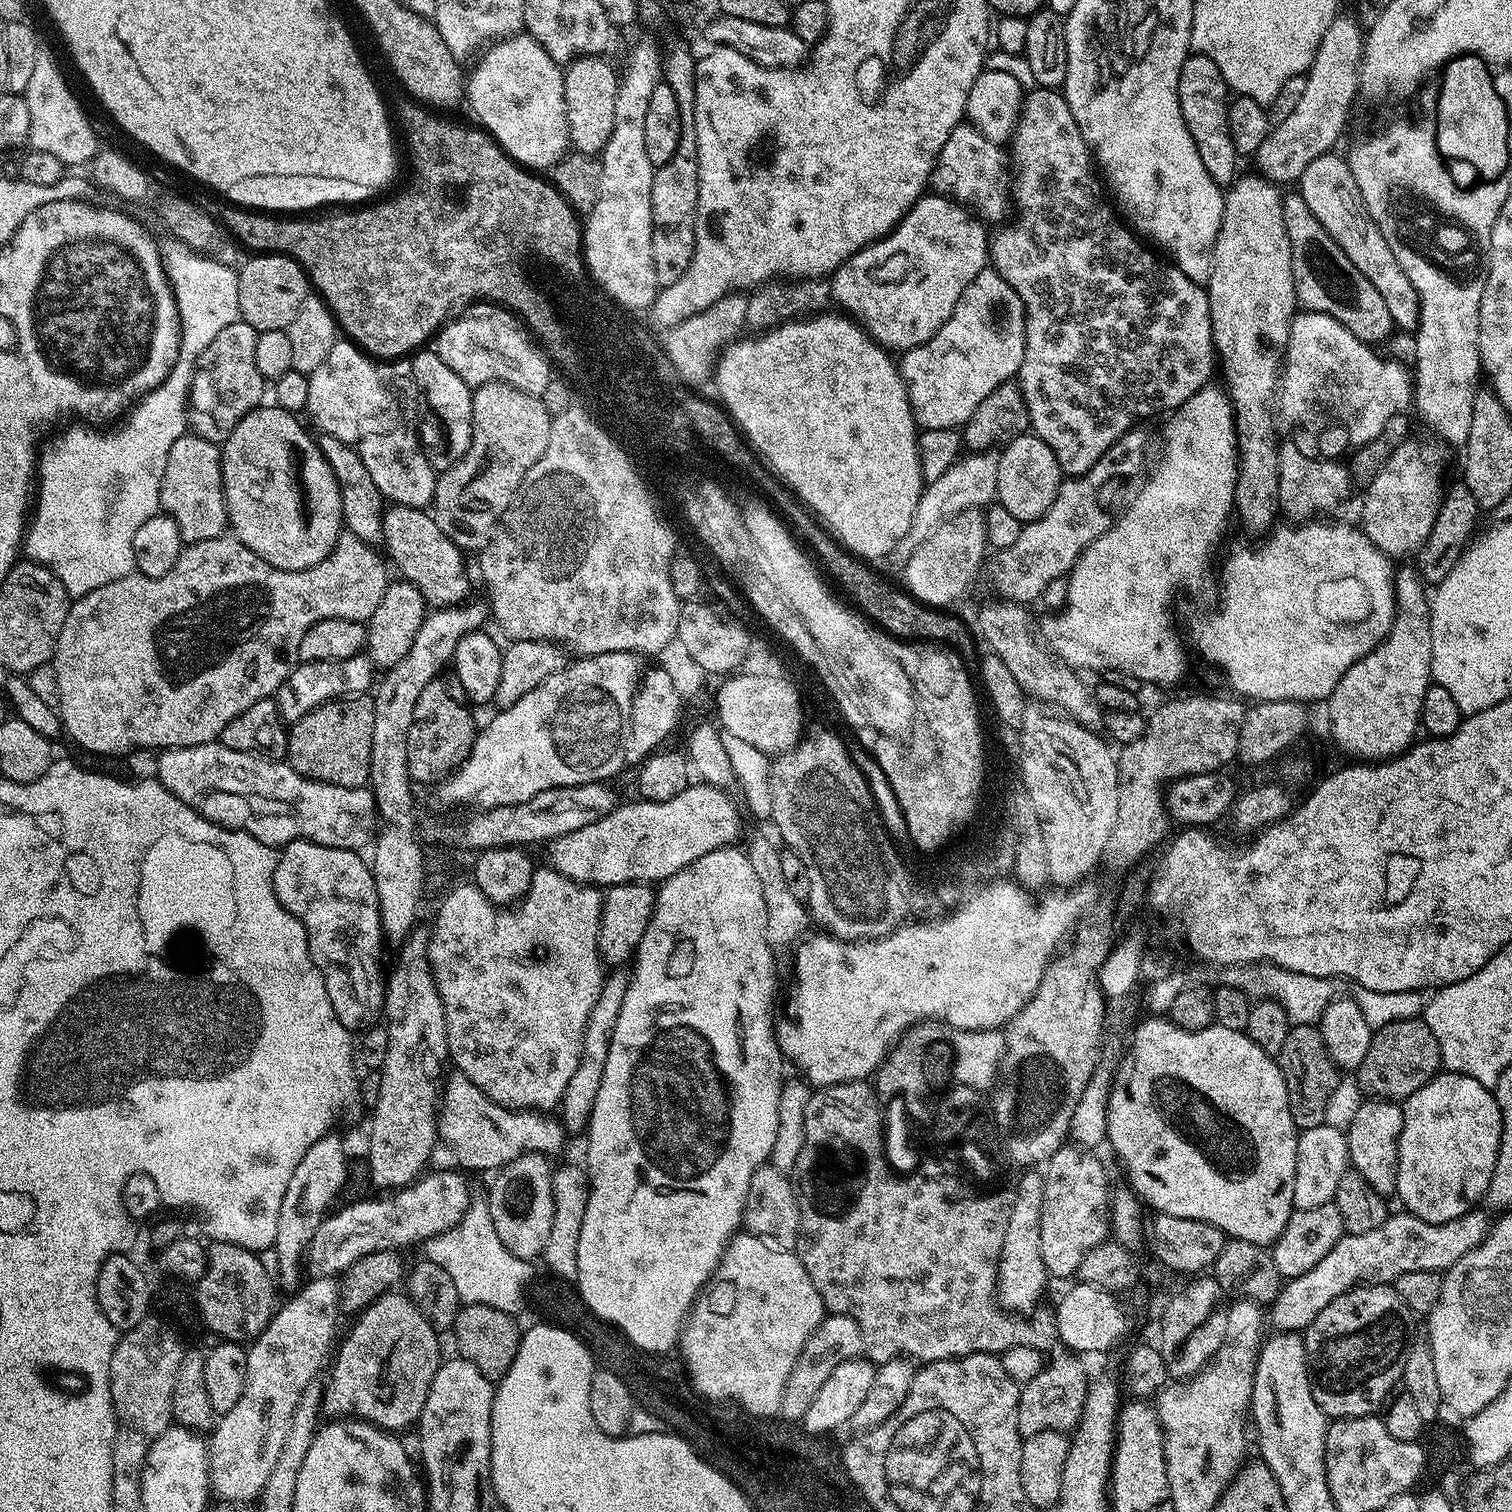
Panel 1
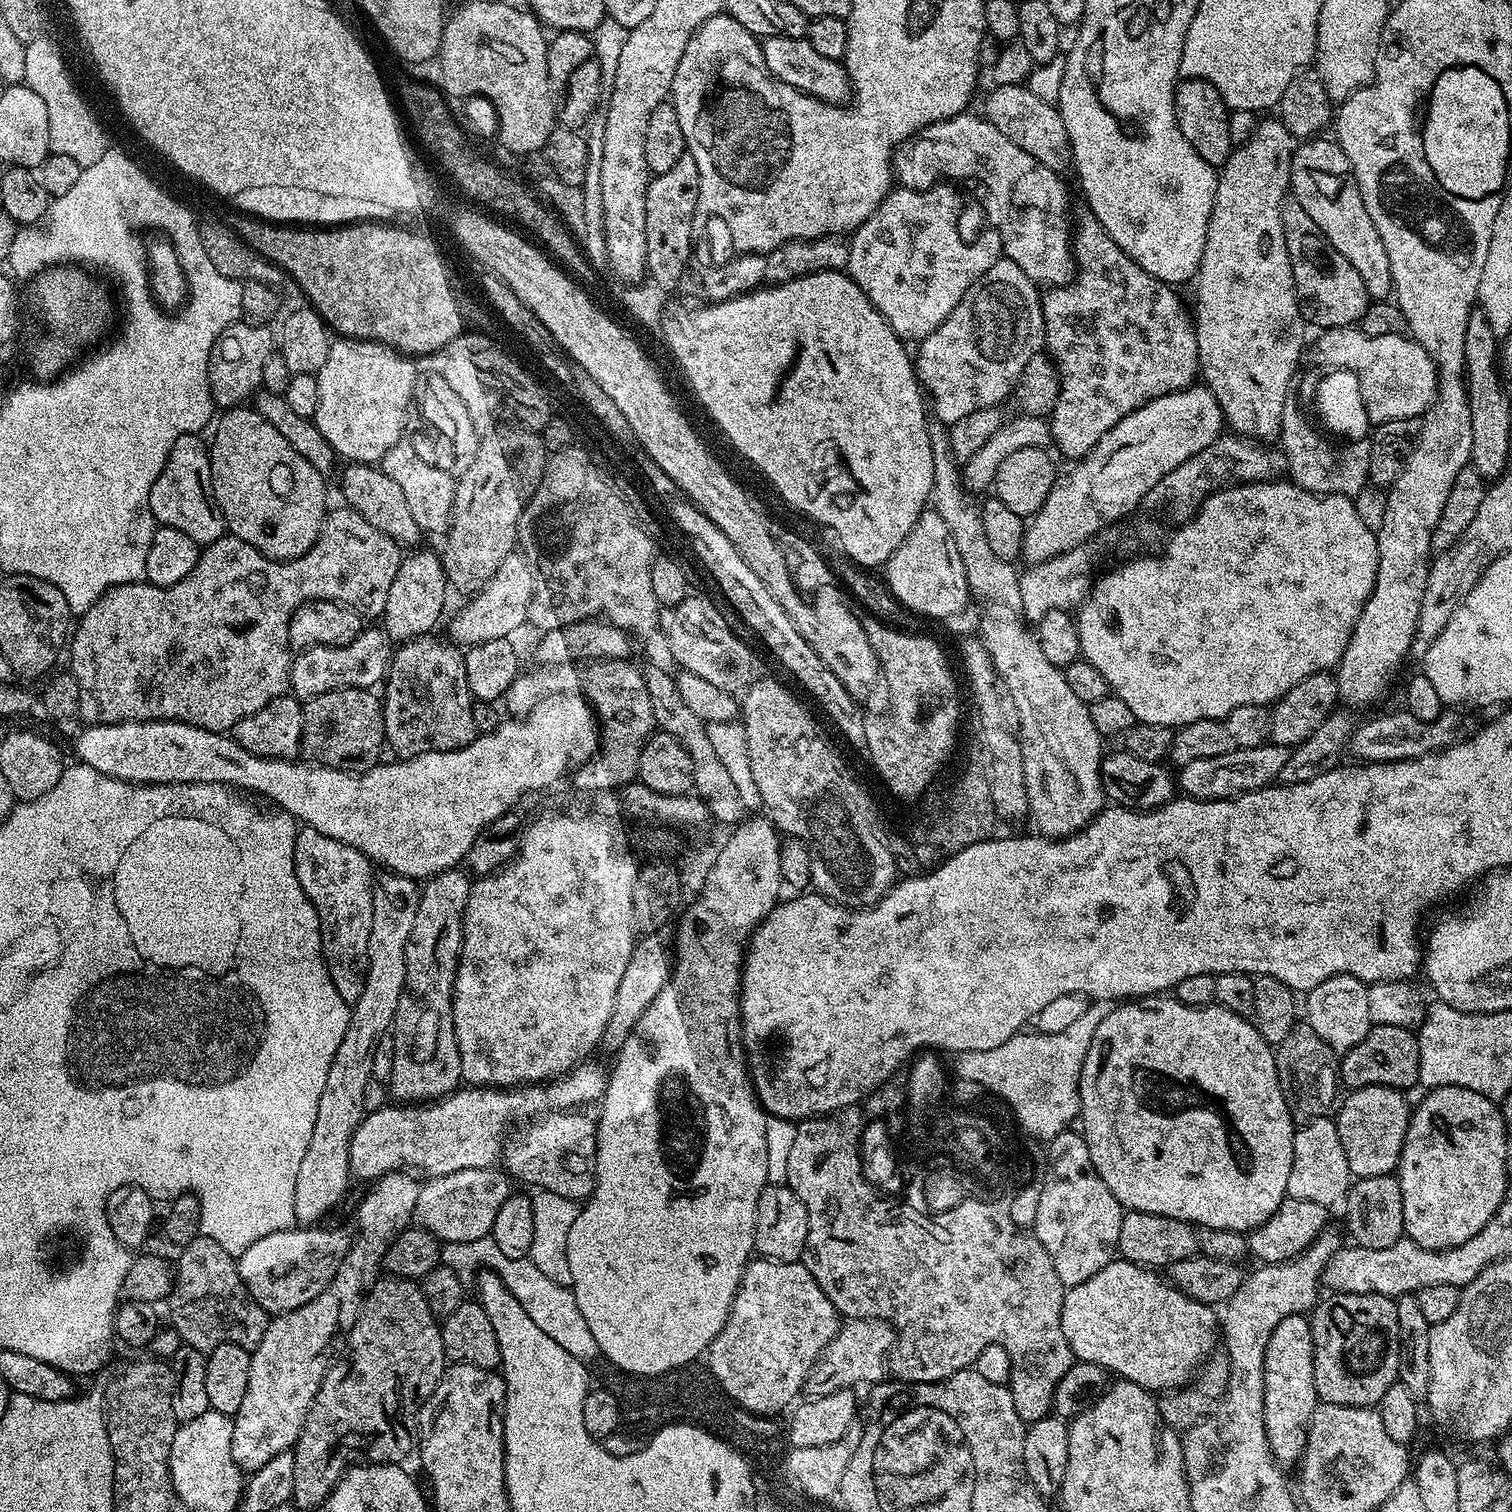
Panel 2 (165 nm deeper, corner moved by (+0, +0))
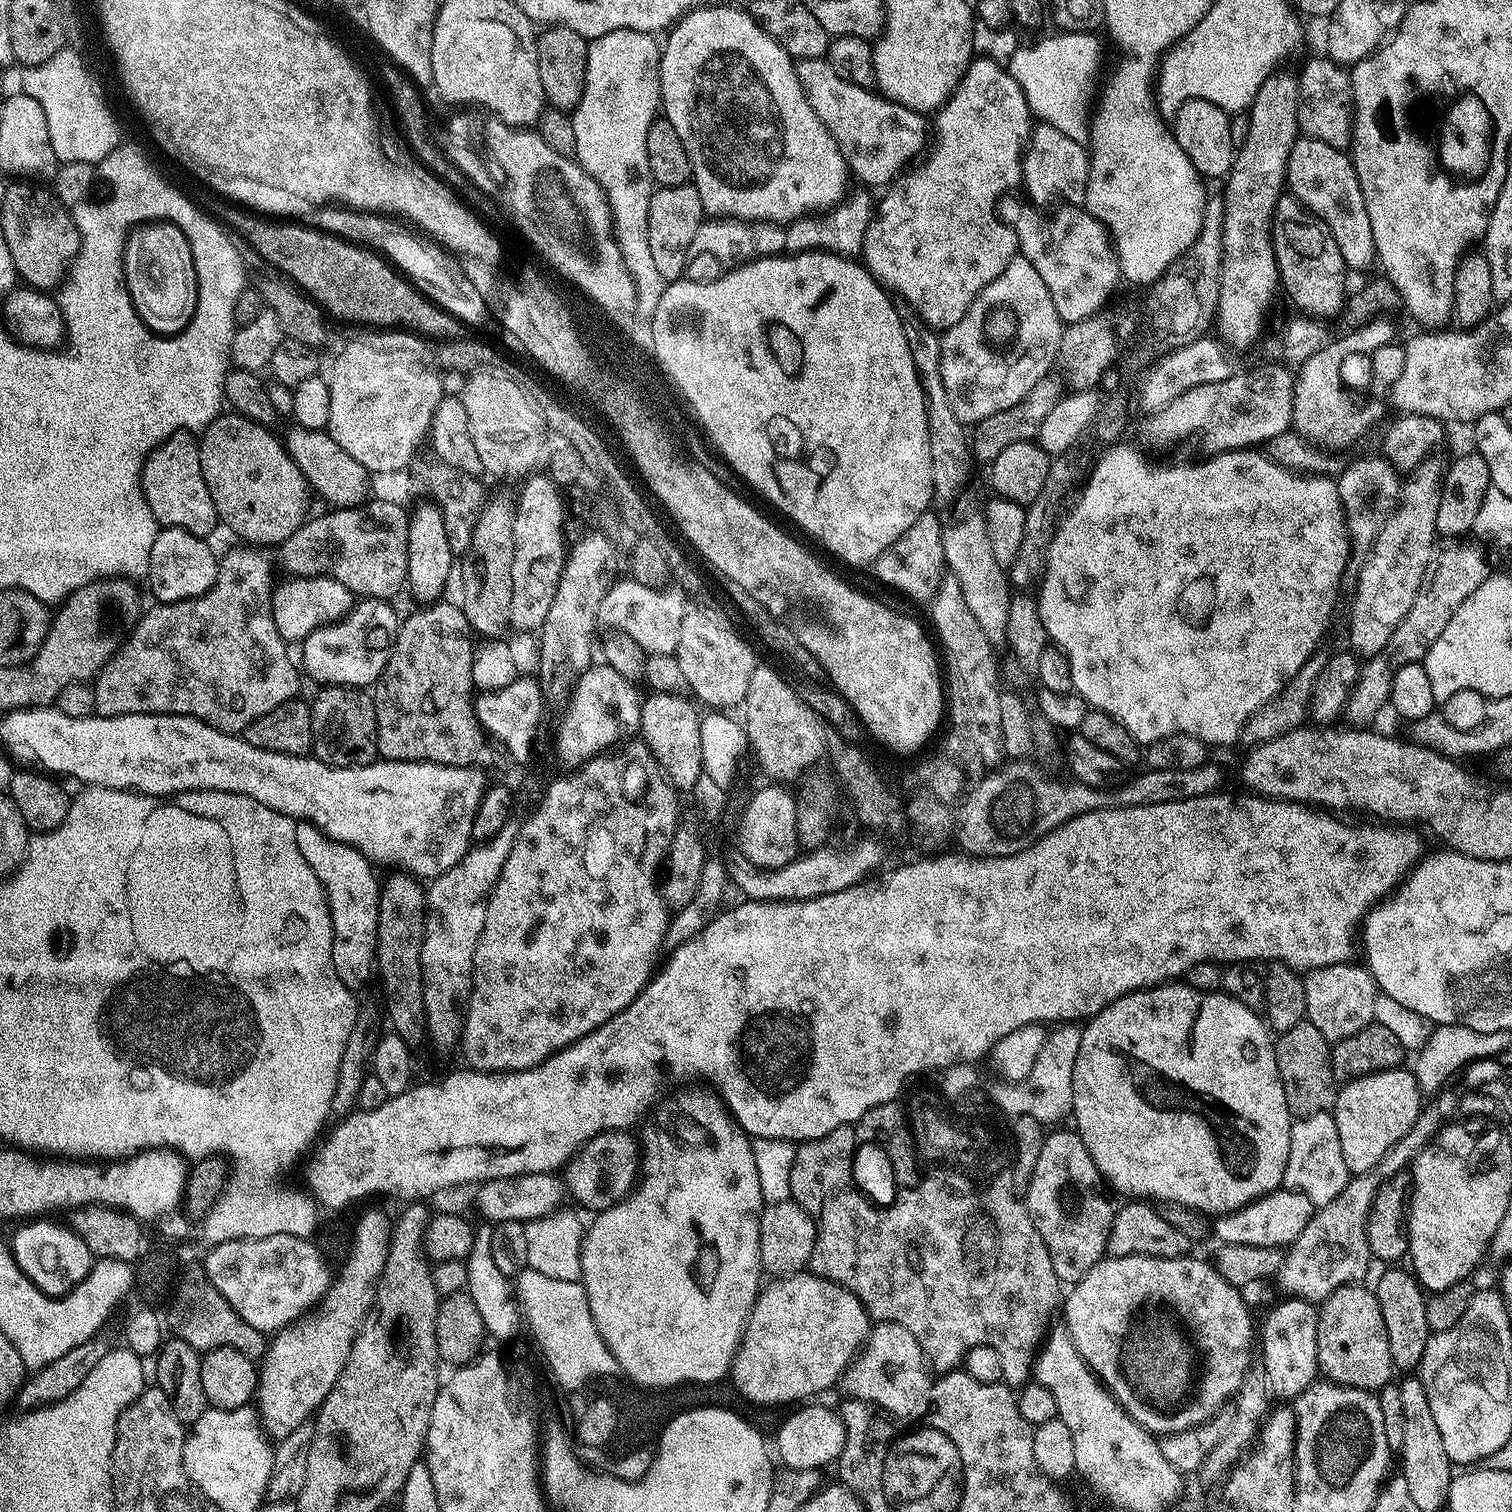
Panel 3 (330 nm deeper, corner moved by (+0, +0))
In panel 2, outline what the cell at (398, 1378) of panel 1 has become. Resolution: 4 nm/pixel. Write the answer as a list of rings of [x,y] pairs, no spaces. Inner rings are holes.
[[[399,1278],[377,1279],[354,1326],[346,1333],[338,1359],[322,1378],[322,1386],[314,1394],[314,1402],[308,1407],[302,1430],[291,1449],[295,1507],[315,1510],[335,1490],[350,1462],[357,1459],[356,1452],[368,1452],[367,1459],[373,1464],[400,1464],[411,1452],[413,1455],[418,1444],[418,1410],[424,1407],[445,1371],[438,1317],[430,1310],[419,1283]]]

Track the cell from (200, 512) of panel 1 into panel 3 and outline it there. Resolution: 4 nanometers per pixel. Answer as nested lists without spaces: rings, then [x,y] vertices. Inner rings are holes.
[[[182,431],[167,436],[146,458],[144,469],[140,475],[140,485],[157,525],[165,528],[181,528],[190,534],[205,538],[211,537],[211,532],[218,528],[216,507],[210,498],[210,490],[206,490],[206,478],[202,478],[200,445],[193,433]]]

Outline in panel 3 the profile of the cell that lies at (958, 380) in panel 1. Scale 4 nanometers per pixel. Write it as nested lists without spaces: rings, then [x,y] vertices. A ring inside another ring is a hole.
[[[1017,254],[1010,266],[1006,266],[1006,270],[1002,270],[1002,274],[981,290],[978,298],[974,298],[970,310],[962,314],[962,322],[954,322],[954,326],[943,329],[940,338],[942,382],[946,385],[946,394],[950,398],[950,406],[954,406],[958,422],[975,426],[990,418],[990,414],[1002,414],[1010,410],[1010,406],[1018,406],[1018,402],[1034,390],[1036,383],[1053,371],[1065,327],[1058,318],[1058,310],[1054,310],[1054,298],[1050,298],[1046,282],[1042,282],[1038,270],[1030,266],[1025,256]]]

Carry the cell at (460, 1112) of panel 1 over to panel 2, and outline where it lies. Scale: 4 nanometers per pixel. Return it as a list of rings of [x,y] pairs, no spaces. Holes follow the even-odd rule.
[[[552,1110],[543,1118],[525,1123],[521,1132],[513,1131],[504,1141],[503,1171],[529,1184],[532,1190],[562,1194],[562,1198],[577,1202],[587,1201],[596,1185],[596,1120],[582,1113]]]

